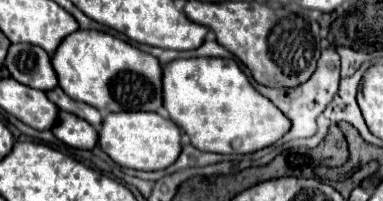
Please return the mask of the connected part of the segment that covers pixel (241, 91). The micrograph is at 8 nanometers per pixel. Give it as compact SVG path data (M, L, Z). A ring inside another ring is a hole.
M188 58L174 60L164 66L164 108L176 126L190 136L194 148L216 154L252 154L266 146L278 142L290 128L292 122L274 106L266 96L262 96L242 72L242 68L232 58Z

